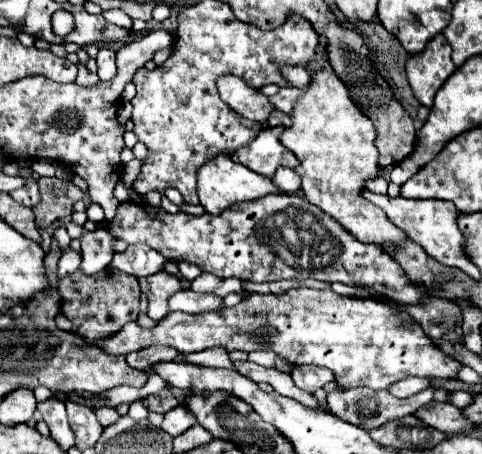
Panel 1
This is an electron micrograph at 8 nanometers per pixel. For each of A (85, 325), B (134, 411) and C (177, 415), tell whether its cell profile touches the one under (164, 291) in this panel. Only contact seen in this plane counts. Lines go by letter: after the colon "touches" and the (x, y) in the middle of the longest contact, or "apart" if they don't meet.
A: touches (139, 285)
B: apart
C: apart

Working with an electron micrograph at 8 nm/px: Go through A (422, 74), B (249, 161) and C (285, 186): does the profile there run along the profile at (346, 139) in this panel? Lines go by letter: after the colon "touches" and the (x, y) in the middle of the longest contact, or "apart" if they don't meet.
A: apart
B: touches (288, 148)
C: touches (299, 177)

